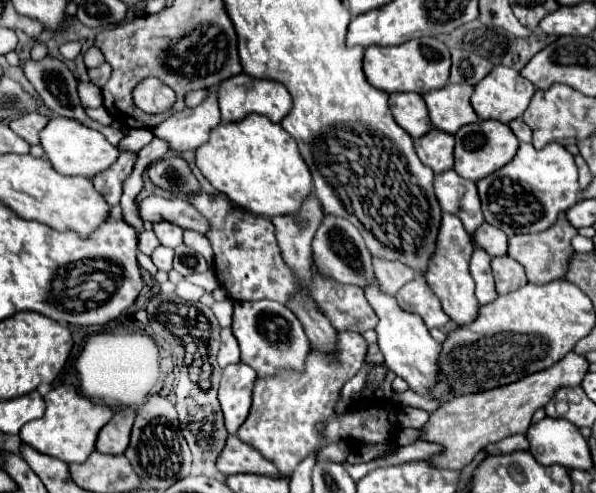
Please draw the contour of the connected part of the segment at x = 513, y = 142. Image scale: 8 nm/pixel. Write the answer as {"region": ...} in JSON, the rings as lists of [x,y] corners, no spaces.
{"region":[[[476,121],[474,125],[466,125],[462,127],[456,135],[456,149],[454,149],[454,169],[470,181],[478,181],[490,173],[494,173],[496,169],[500,169],[502,165],[506,165],[510,161],[510,157],[516,155],[518,149],[518,139],[514,137],[514,133],[510,133],[510,127],[506,123],[500,121]]]}

